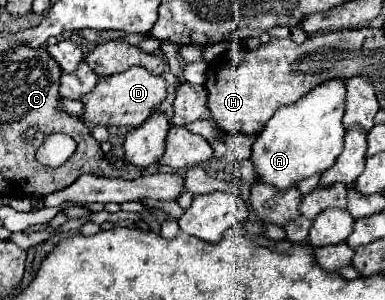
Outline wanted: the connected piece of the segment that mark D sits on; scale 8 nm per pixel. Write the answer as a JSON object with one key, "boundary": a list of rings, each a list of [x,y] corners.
{"boundary":[[[133,66],[121,74],[113,74],[109,78],[101,78],[95,90],[83,98],[85,116],[83,120],[89,124],[101,126],[141,126],[157,106],[167,98],[167,80],[163,76],[151,74],[147,68]]]}

